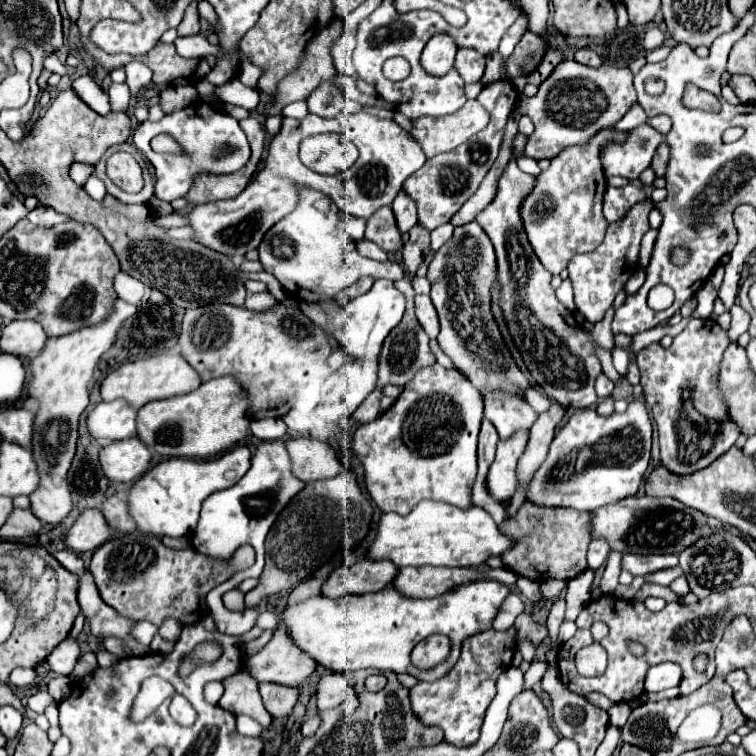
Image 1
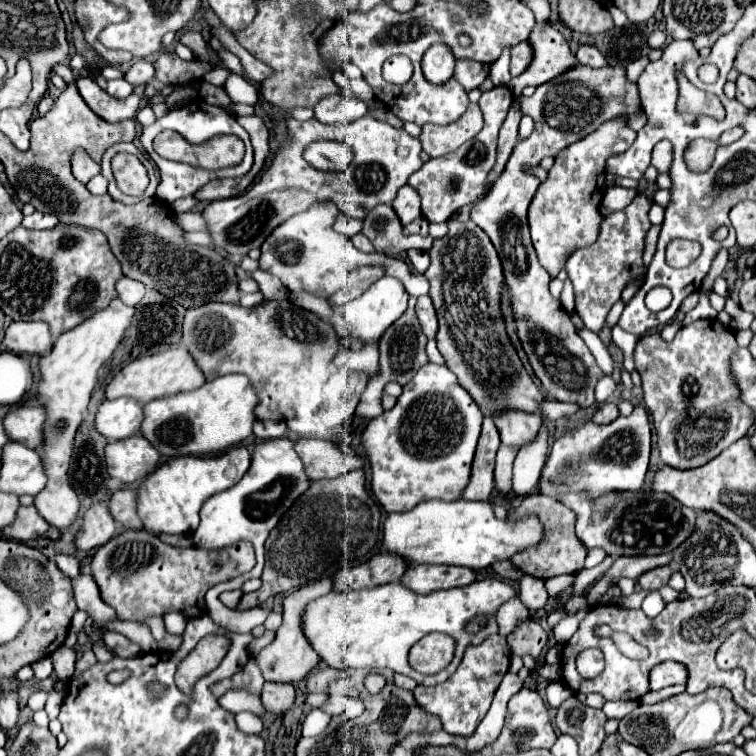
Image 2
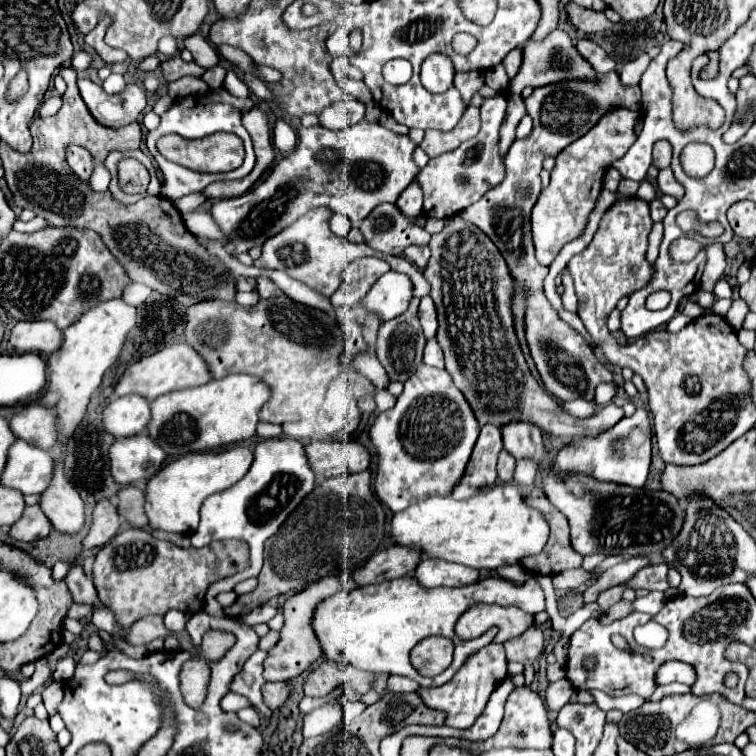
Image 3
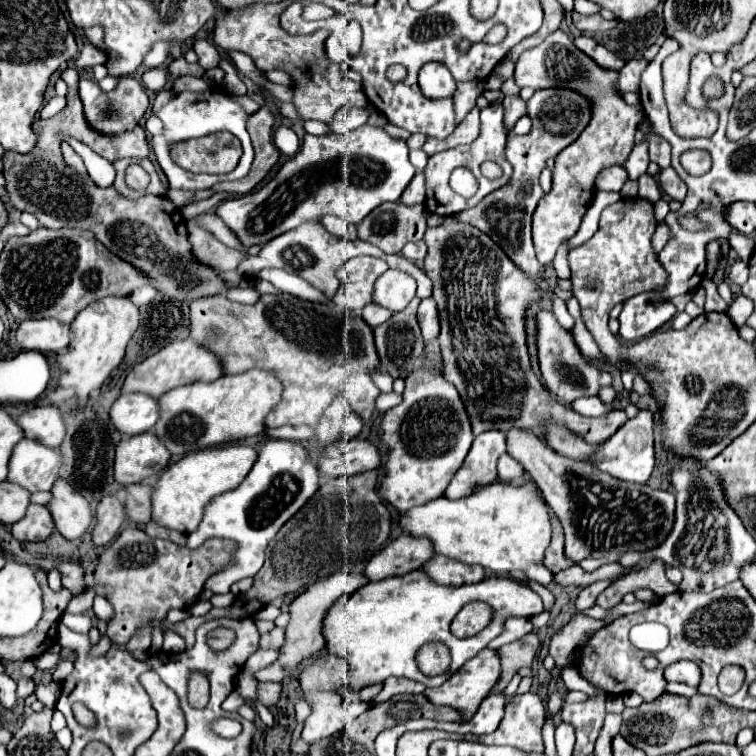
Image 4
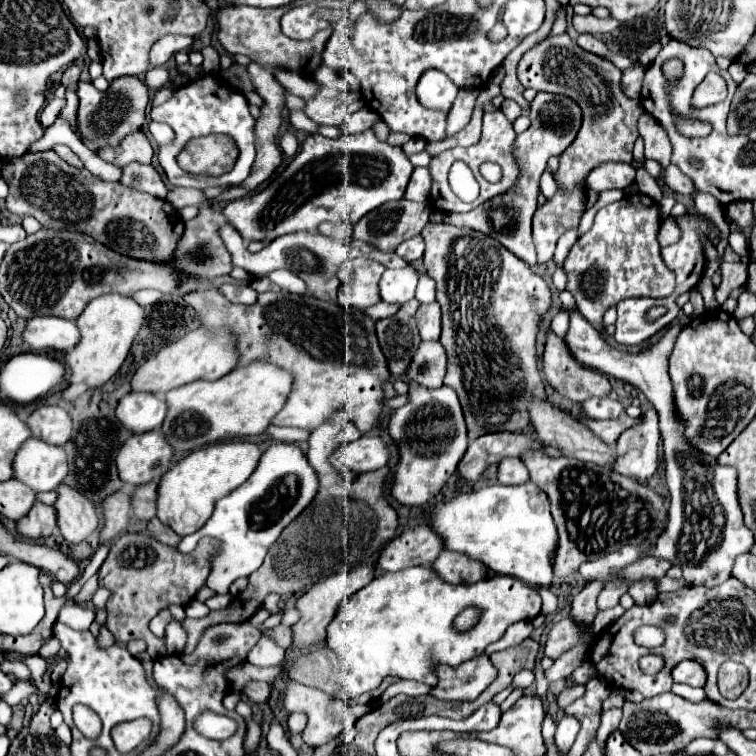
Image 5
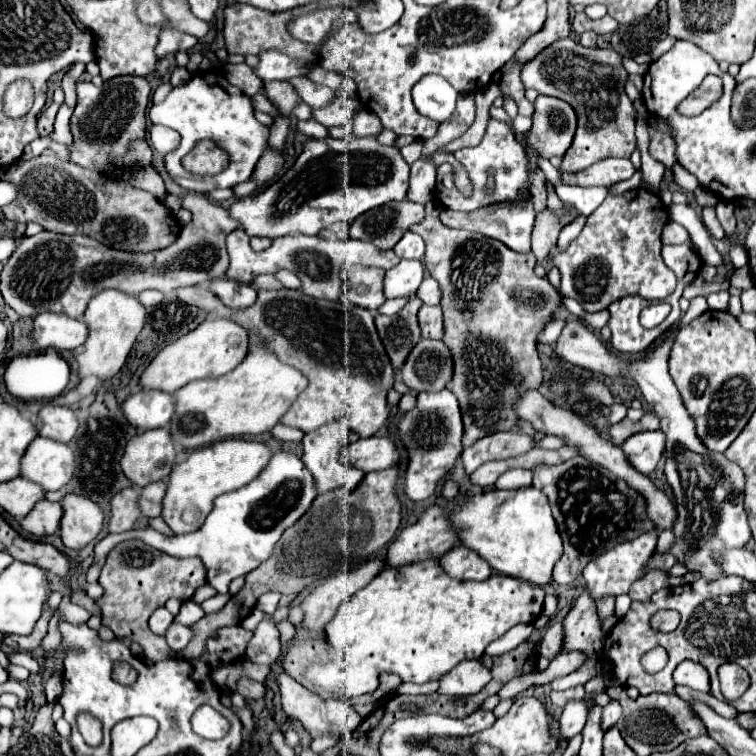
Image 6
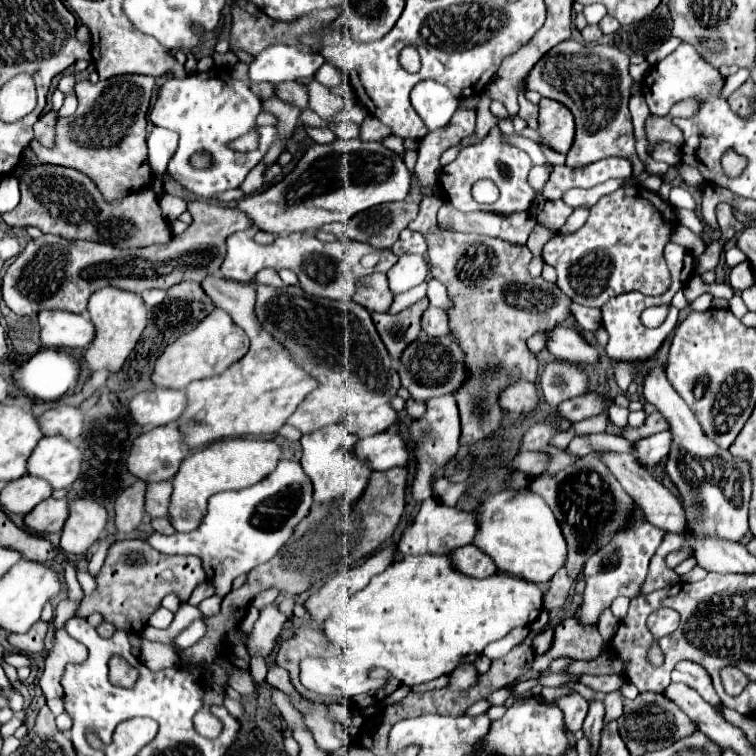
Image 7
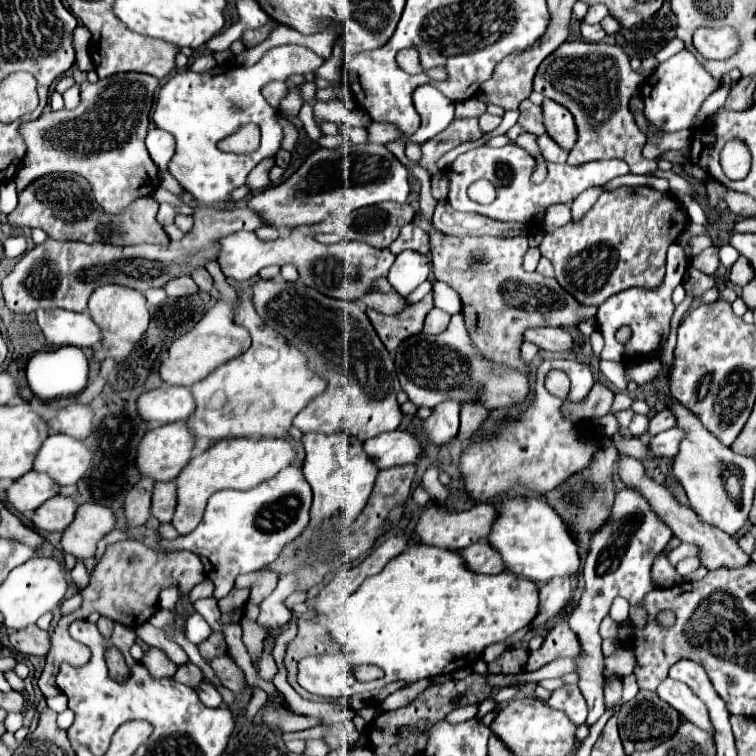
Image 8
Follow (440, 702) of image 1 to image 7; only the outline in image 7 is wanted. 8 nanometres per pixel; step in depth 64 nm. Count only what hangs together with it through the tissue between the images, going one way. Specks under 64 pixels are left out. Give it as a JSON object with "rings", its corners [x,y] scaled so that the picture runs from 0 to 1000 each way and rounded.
{"rings":[[[608,878],[608,884],[603,884],[603,889],[595,892],[595,910],[603,913],[614,913],[614,910],[624,910],[624,905],[630,905],[632,889],[627,884],[627,878]]]}

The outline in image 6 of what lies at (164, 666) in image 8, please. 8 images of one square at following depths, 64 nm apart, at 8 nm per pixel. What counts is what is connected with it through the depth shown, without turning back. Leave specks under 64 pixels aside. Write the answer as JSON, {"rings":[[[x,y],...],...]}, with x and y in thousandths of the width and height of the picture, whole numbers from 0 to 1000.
{"rings":[[[167,714],[151,722],[140,735],[135,759],[130,765],[138,786],[127,794],[127,802],[132,804],[132,810],[146,810],[148,825],[159,825],[161,844],[172,844],[190,857],[190,873],[196,878],[228,873],[233,865],[220,852],[217,841],[201,841],[196,831],[196,817],[228,788],[238,796],[251,794],[257,780],[272,771],[272,759],[265,738],[230,738],[217,730],[206,730],[188,714]]]}

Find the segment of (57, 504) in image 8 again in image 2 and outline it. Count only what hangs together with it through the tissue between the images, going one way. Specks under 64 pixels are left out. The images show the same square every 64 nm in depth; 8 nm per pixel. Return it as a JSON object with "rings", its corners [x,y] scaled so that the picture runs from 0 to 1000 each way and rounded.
{"rings":[[[37,669],[37,672],[26,672],[21,688],[11,698],[5,698],[5,709],[21,717],[34,717],[58,709],[63,698],[66,693],[50,680],[48,669]]]}

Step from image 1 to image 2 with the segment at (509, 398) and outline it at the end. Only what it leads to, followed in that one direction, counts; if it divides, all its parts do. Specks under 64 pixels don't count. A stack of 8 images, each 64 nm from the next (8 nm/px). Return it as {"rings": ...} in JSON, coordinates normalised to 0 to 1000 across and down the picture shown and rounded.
{"rings":[[[693,545],[661,548],[653,553],[653,558],[661,571],[664,587],[680,590],[685,595],[704,587],[717,566],[717,556],[712,548],[693,548]]]}

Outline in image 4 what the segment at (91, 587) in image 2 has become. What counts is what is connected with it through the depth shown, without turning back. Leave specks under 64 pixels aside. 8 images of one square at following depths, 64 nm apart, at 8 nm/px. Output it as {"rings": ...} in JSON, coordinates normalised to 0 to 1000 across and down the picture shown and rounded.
{"rings":[[[74,741],[74,754],[79,757],[82,762],[82,772],[85,778],[90,778],[95,786],[106,786],[114,772],[111,772],[111,754],[103,743],[82,743],[82,741]]]}

